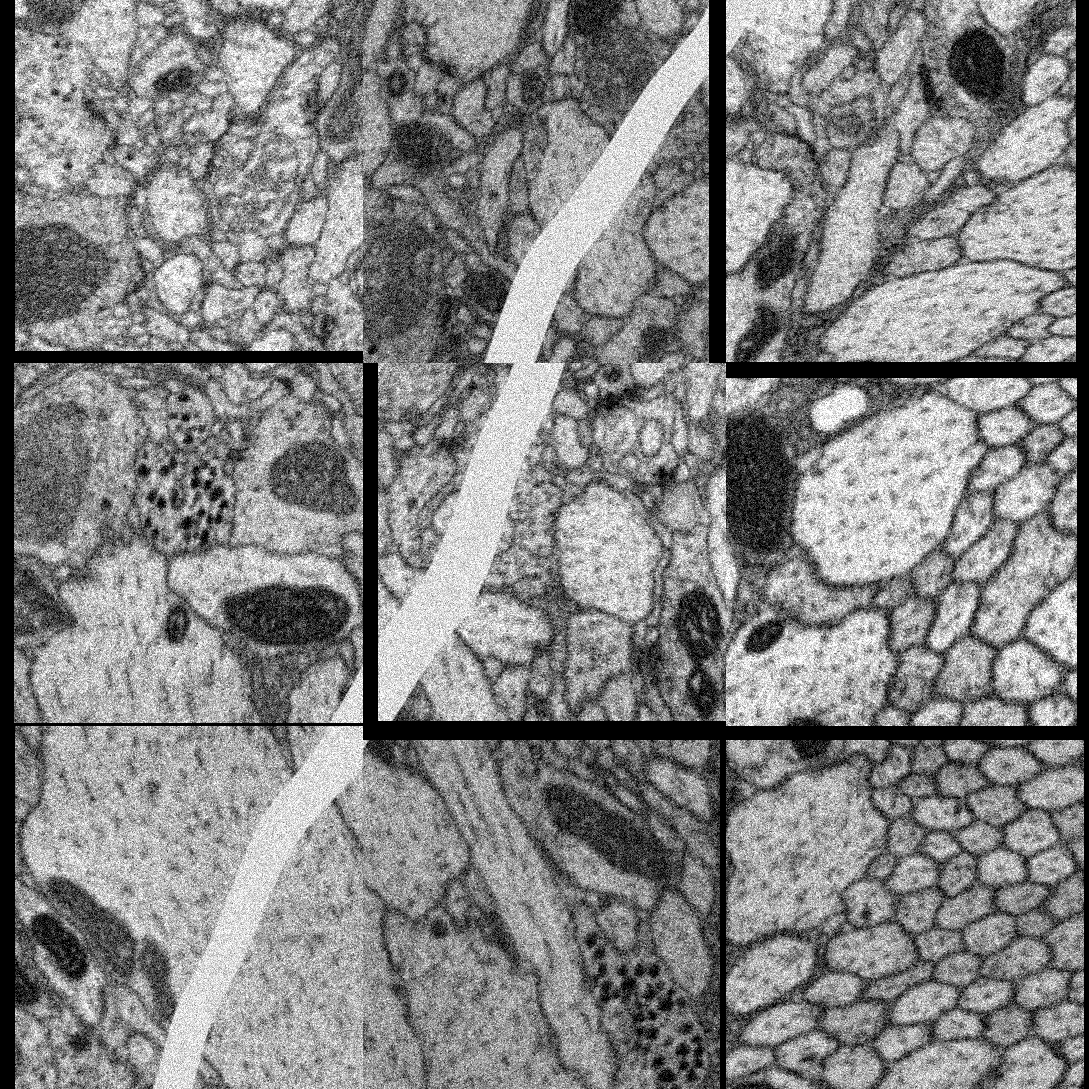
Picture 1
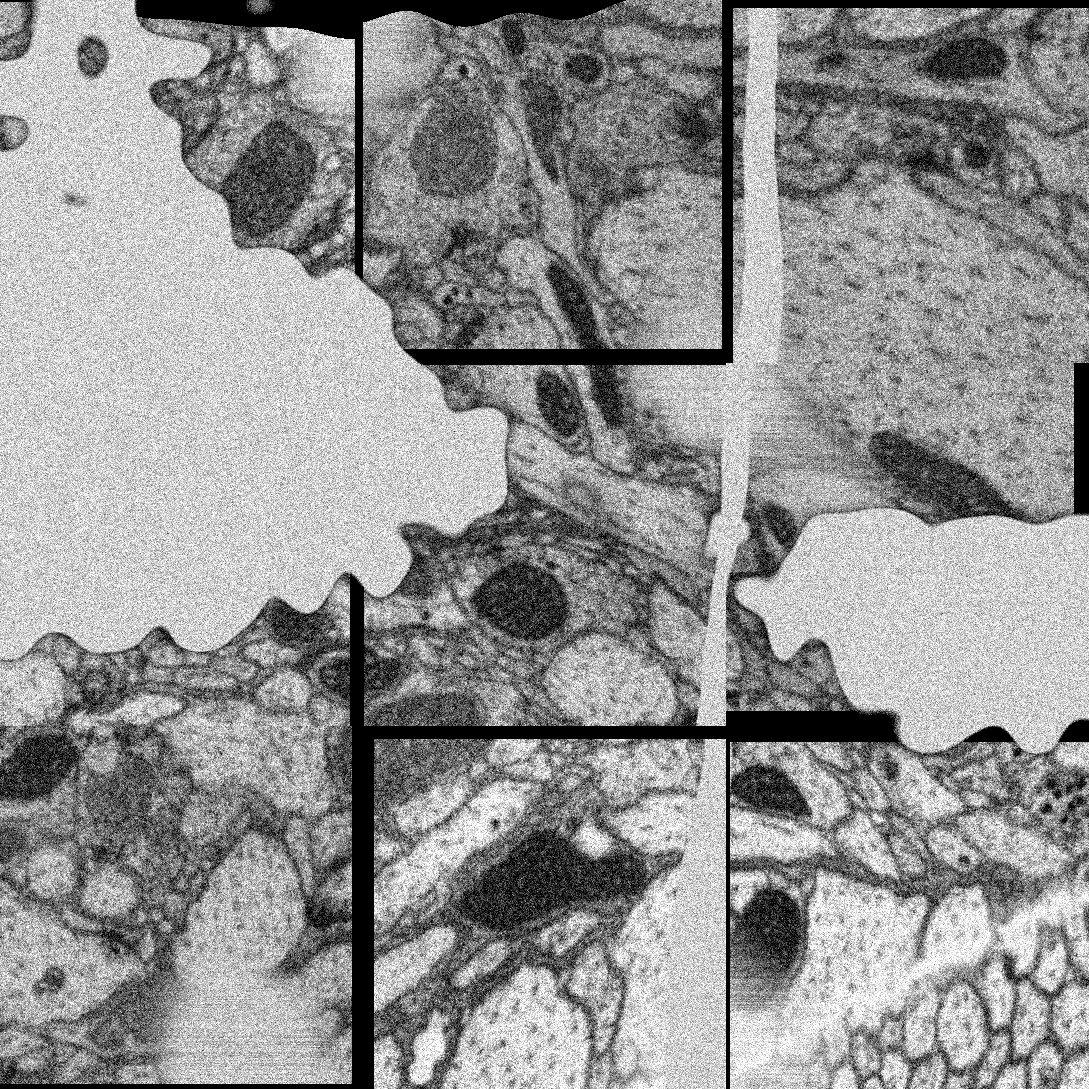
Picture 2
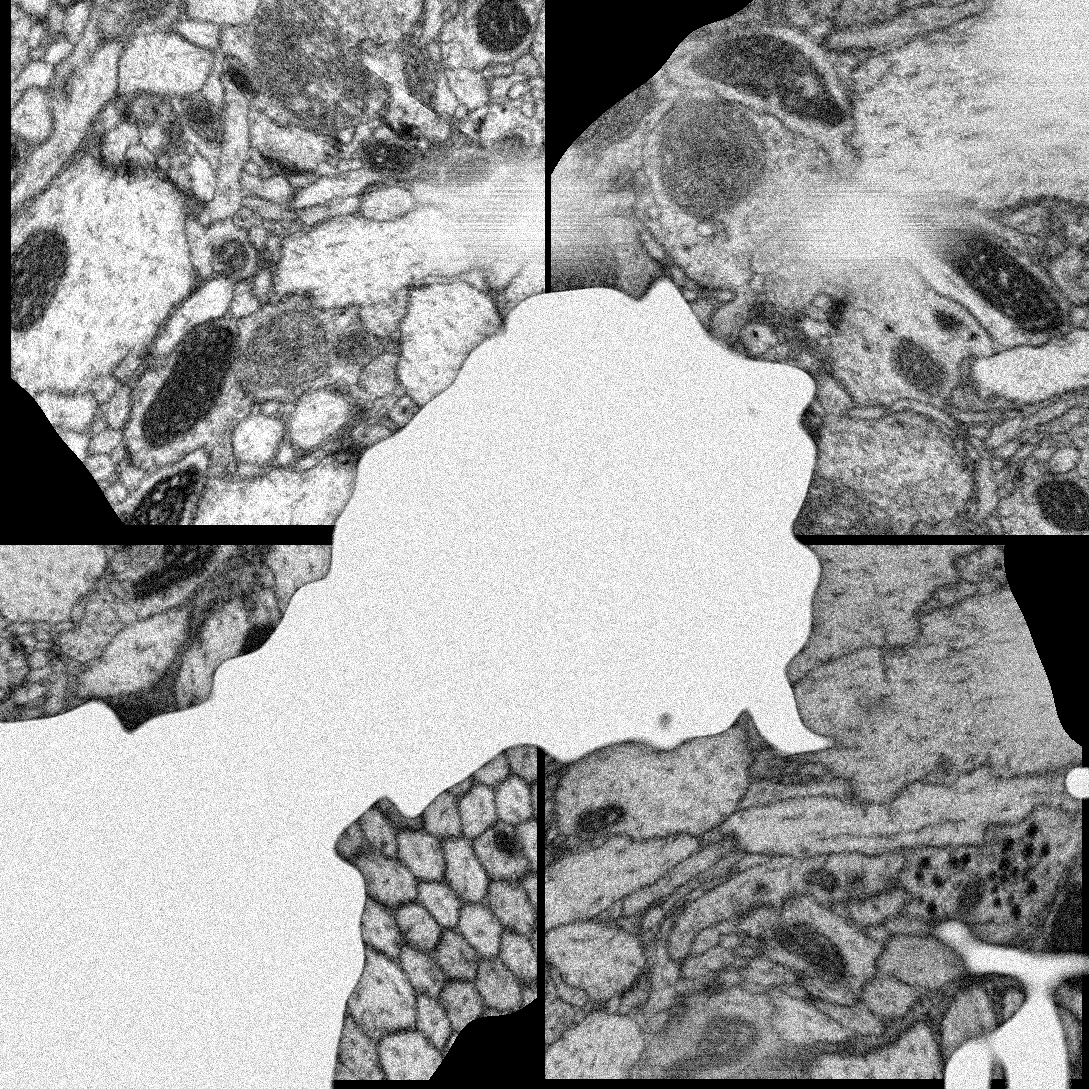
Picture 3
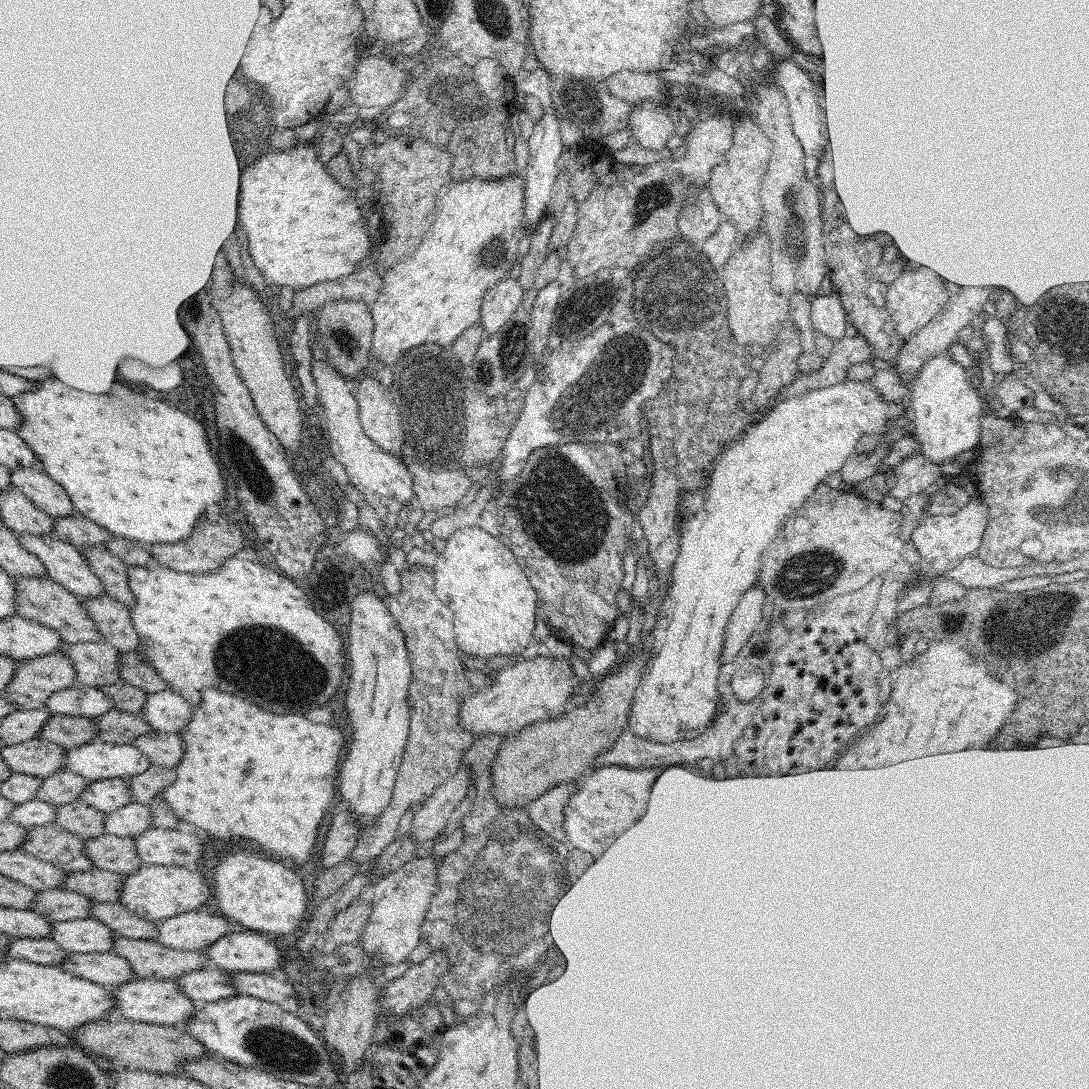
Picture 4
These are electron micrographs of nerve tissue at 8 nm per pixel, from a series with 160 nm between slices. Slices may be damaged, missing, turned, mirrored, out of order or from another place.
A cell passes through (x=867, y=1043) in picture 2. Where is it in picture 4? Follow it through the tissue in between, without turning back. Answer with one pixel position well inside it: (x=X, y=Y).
(x=145, y=786)

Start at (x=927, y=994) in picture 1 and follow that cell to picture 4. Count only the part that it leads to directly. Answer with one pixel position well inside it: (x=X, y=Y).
(x=77, y=935)

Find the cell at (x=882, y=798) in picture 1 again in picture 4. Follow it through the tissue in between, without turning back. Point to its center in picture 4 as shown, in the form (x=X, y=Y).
(x=164, y=749)

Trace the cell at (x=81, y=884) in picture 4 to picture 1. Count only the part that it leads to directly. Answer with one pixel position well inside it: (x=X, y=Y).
(x=936, y=943)

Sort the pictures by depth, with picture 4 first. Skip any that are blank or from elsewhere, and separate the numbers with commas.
4, 2, 3, 1

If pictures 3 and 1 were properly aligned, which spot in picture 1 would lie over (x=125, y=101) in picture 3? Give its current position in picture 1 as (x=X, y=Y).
(x=381, y=77)

